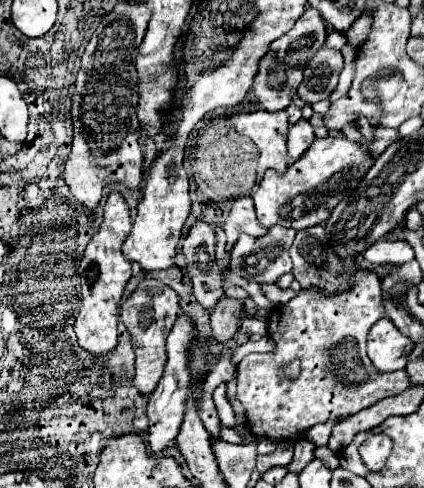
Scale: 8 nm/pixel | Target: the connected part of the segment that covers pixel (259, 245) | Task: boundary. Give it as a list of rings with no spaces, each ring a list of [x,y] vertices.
[[[280,225],[270,227],[268,233],[262,235],[262,237],[242,235],[242,237],[234,243],[234,247],[232,247],[232,251],[230,251],[230,255],[234,255],[232,265],[238,267],[236,271],[238,271],[242,277],[252,279],[252,281],[256,281],[258,285],[274,285],[280,275],[292,271],[292,261],[290,261],[288,249],[290,249],[290,245],[292,245],[292,241],[294,241],[294,235],[296,235],[294,229],[280,227]]]

